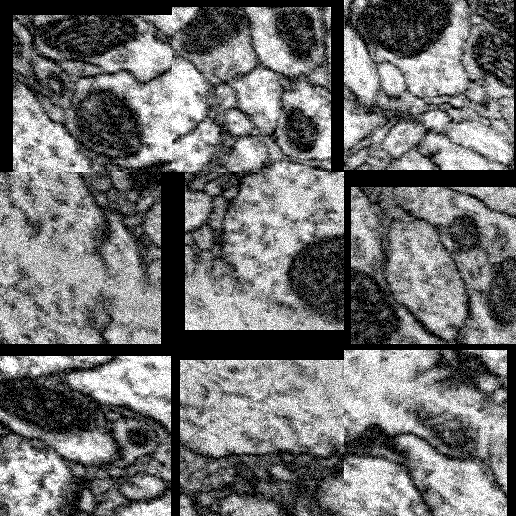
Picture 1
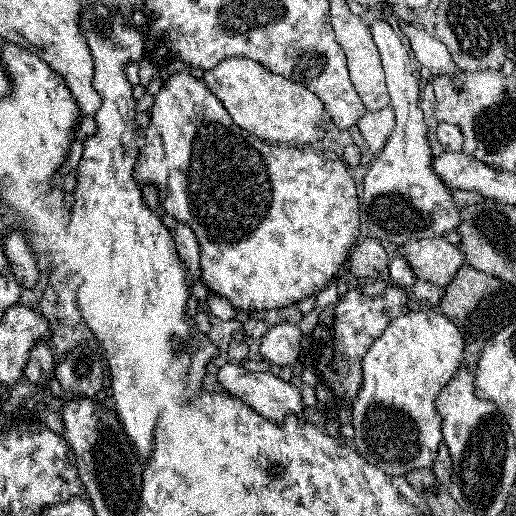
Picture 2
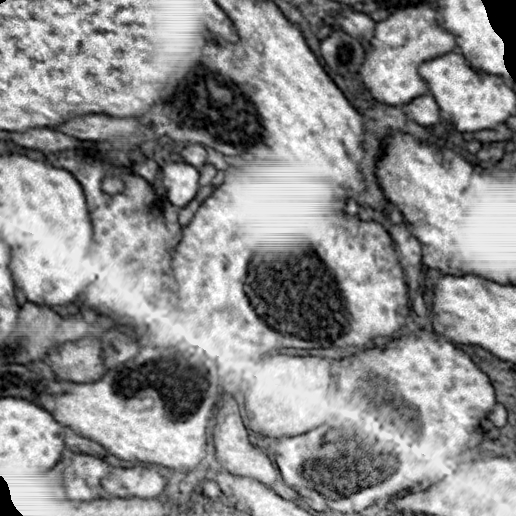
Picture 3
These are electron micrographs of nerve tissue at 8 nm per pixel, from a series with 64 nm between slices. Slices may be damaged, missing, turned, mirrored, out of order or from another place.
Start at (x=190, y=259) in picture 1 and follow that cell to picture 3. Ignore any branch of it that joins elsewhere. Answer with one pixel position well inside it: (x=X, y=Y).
(x=194, y=155)

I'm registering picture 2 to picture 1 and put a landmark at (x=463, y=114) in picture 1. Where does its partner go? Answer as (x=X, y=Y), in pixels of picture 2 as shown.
(x=411, y=62)

